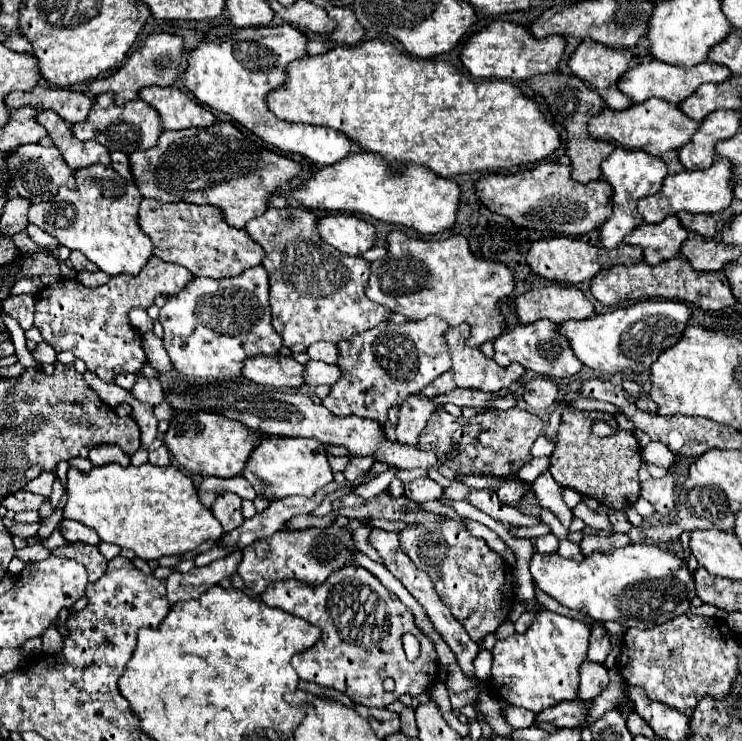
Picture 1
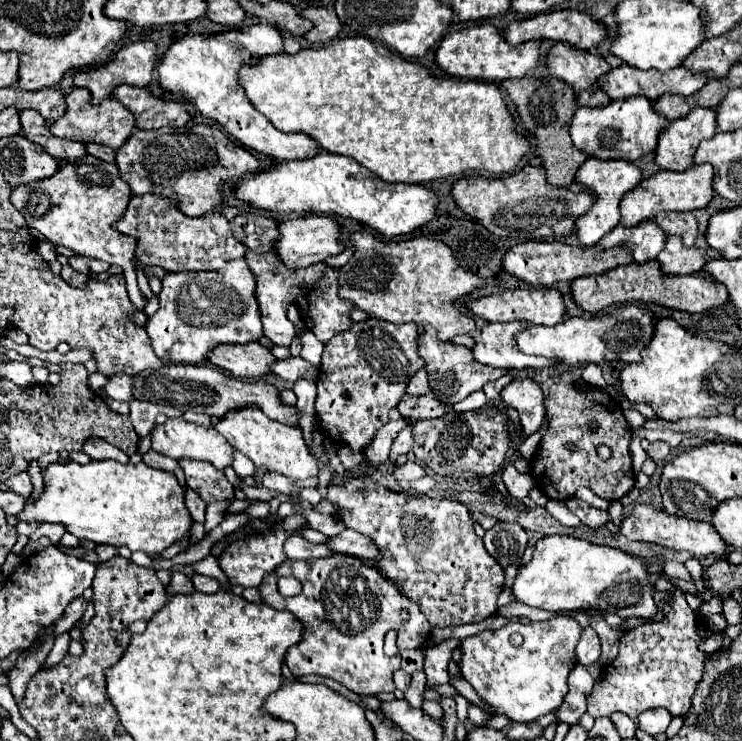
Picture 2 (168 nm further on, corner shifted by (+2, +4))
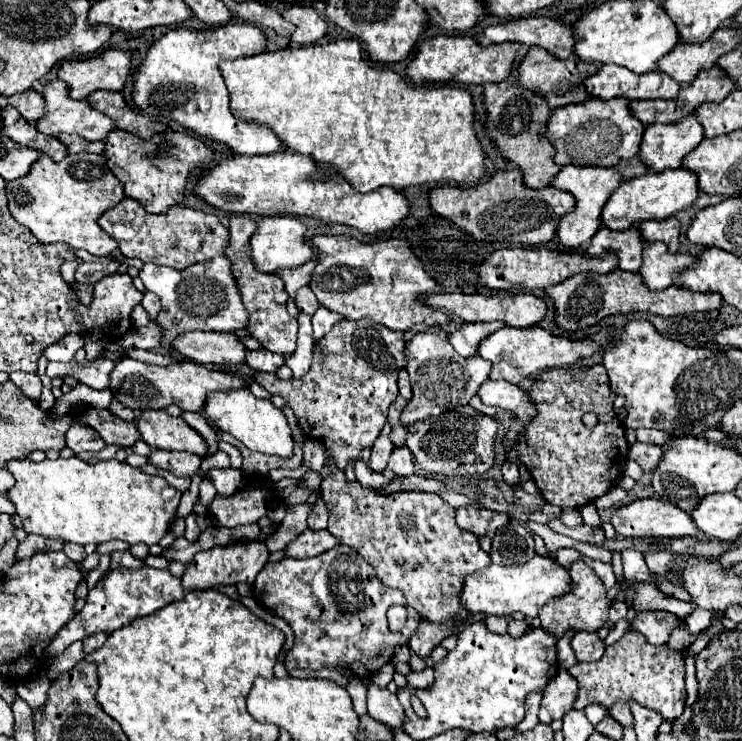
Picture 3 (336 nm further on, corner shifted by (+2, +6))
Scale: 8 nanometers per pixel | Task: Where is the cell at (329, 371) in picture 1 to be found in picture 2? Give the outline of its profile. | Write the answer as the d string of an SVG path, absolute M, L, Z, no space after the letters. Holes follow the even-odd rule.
M288 358L288 360L278 360L276 366L272 366L272 372L288 382L298 382L302 378L316 380L318 378L318 366L306 362L304 358Z

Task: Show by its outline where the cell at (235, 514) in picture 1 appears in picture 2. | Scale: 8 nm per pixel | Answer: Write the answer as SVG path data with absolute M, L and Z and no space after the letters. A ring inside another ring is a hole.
M184 458L180 460L180 466L186 474L188 488L196 490L206 504L234 498L234 486L226 480L224 472L216 470L212 464Z

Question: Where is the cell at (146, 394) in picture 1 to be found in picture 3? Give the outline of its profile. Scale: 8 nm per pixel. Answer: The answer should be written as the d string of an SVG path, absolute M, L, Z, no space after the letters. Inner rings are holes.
M98 358L98 360L70 360L70 362L50 362L46 368L46 376L48 378L66 378L72 376L78 382L96 388L96 390L104 390L108 388L108 376L114 368L114 362L108 358Z

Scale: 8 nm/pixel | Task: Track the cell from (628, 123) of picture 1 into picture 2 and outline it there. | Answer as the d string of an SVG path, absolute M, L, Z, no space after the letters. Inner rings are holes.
M644 96L614 100L602 108L580 108L576 110L570 126L570 136L576 148L586 150L592 158L624 158L638 160L658 146L660 132L670 124L666 116L654 110L654 102Z

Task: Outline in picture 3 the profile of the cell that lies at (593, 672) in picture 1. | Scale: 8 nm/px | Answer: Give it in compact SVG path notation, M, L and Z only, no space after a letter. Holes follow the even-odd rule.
M558 670L544 690L538 720L550 724L552 720L562 718L564 712L572 710L572 700L576 700L576 680L572 680L570 672Z

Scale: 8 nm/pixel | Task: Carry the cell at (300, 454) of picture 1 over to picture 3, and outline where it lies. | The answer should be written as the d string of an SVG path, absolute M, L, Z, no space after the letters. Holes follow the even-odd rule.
M248 388L232 390L232 392L210 392L206 396L204 414L216 422L216 426L224 432L230 432L236 440L240 440L248 450L262 454L276 454L282 458L292 456L292 430L282 410L274 408L270 400L256 398Z

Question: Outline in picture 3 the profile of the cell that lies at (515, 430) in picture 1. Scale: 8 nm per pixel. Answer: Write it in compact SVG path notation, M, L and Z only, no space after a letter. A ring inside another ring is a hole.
M472 406L452 408L440 416L408 426L406 446L416 462L430 474L442 478L478 478L494 464L496 420Z

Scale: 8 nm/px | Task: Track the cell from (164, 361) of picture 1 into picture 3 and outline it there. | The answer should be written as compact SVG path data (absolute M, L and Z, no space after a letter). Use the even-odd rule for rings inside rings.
M80 152L76 156L66 156L60 162L54 162L50 156L40 154L26 176L6 184L6 196L10 214L22 226L30 228L38 242L68 242L72 244L72 248L88 250L94 256L110 256L118 252L116 240L112 240L96 224L102 212L124 198L122 184L116 176L112 176L112 172L108 172L102 154Z

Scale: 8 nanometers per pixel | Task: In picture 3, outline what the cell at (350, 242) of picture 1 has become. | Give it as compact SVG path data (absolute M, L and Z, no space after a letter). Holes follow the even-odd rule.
M290 216L258 218L256 230L250 238L250 250L252 250L252 260L256 270L276 272L280 268L294 268L308 262L314 256L314 248L302 240L304 232L306 232L306 226L298 218L290 218Z

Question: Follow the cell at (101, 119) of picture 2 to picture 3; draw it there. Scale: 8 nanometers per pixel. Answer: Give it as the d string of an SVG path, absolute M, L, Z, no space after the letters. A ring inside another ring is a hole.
M54 78L48 84L44 84L42 96L46 102L46 112L36 122L36 130L42 134L48 134L48 136L78 134L78 136L84 136L86 140L104 140L104 136L108 136L108 132L114 130L112 120L108 120L108 116L102 116L100 112L96 112L86 100L72 100L68 96L66 84L60 78Z

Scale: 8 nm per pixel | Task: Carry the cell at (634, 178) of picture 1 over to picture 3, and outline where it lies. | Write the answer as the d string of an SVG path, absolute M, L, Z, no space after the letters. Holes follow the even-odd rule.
M568 166L562 168L554 178L552 178L552 186L564 192L570 192L576 200L576 206L570 214L562 216L556 228L556 236L558 242L566 248L578 248L590 242L590 238L598 232L600 224L600 212L604 208L604 204L608 202L610 194L616 190L616 186L622 182L620 174L612 168L596 168L596 166L588 166L588 168L576 168L576 166Z

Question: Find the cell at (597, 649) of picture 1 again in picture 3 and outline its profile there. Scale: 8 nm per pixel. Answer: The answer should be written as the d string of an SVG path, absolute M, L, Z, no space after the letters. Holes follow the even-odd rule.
M576 632L570 640L570 646L572 646L578 662L600 660L600 656L604 652L604 642L594 632Z

